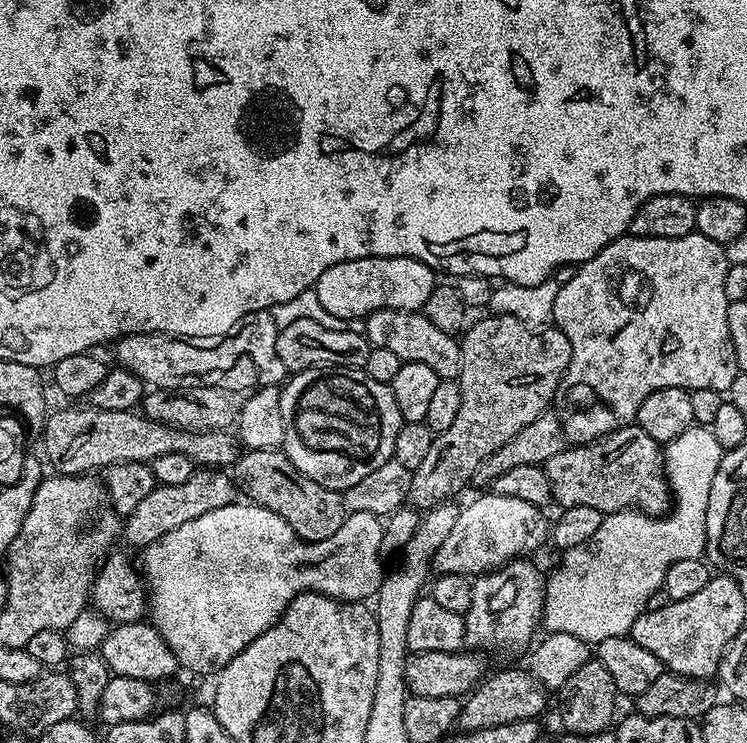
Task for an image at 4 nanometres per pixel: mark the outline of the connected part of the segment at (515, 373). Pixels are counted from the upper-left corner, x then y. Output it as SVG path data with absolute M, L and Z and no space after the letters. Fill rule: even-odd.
M484 314L480 321L469 323L466 331L459 337L460 342L460 389L462 390L462 406L458 410L458 418L441 432L432 437L432 445L422 461L412 473L408 500L411 507L417 510L437 508L439 504L451 501L465 487L472 483L474 470L494 454L522 426L530 426L534 418L553 407L560 379L570 366L572 351L566 334L562 334L555 326L544 326L537 330L533 325L518 322L518 318Z

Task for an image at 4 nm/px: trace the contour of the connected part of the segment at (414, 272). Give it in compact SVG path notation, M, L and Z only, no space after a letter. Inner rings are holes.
M367 256L330 266L330 270L318 278L314 290L318 294L318 302L322 302L334 318L358 320L383 308L407 312L423 309L426 298L430 298L430 290L434 290L437 283L437 273L420 260L409 256Z

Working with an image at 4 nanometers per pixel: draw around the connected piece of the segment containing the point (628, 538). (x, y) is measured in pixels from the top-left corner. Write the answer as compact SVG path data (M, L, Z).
M694 426L678 438L674 438L663 449L664 470L674 493L674 507L667 514L649 516L639 510L609 512L602 526L594 533L590 542L574 546L563 553L560 565L546 576L544 586L545 633L570 632L596 628L597 641L631 633L634 622L648 607L650 594L664 586L666 570L682 558L701 558L705 555L708 535L706 534L706 506L710 502L710 486L714 486L714 474L718 474L720 460L726 449L714 438L711 427Z

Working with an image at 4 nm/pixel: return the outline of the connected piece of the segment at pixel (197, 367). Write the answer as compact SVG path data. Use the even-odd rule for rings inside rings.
M266 311L251 312L239 327L215 342L193 342L162 332L121 336L114 344L115 363L153 389L200 385L238 391L255 390L271 384L279 385L285 379L286 369L282 366L282 358L278 358L277 331L271 311Z

